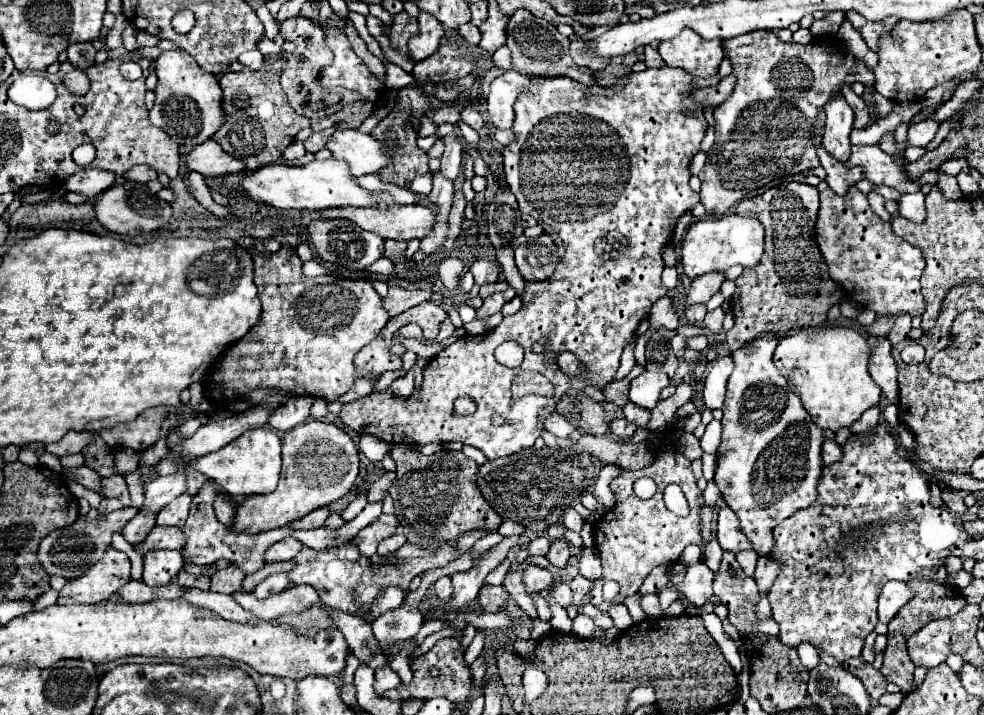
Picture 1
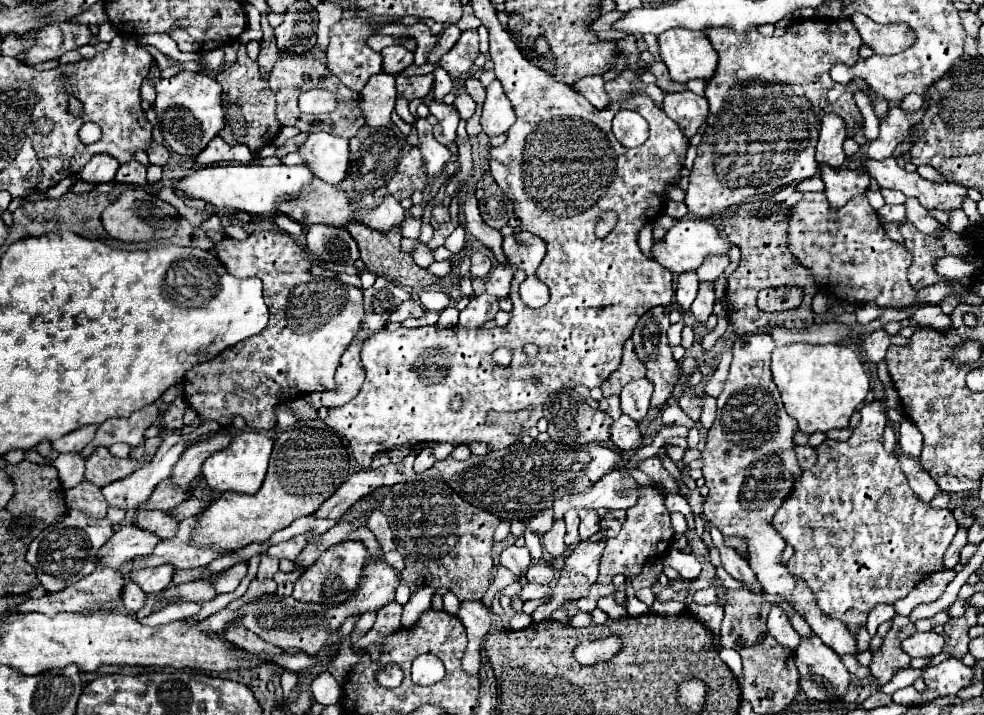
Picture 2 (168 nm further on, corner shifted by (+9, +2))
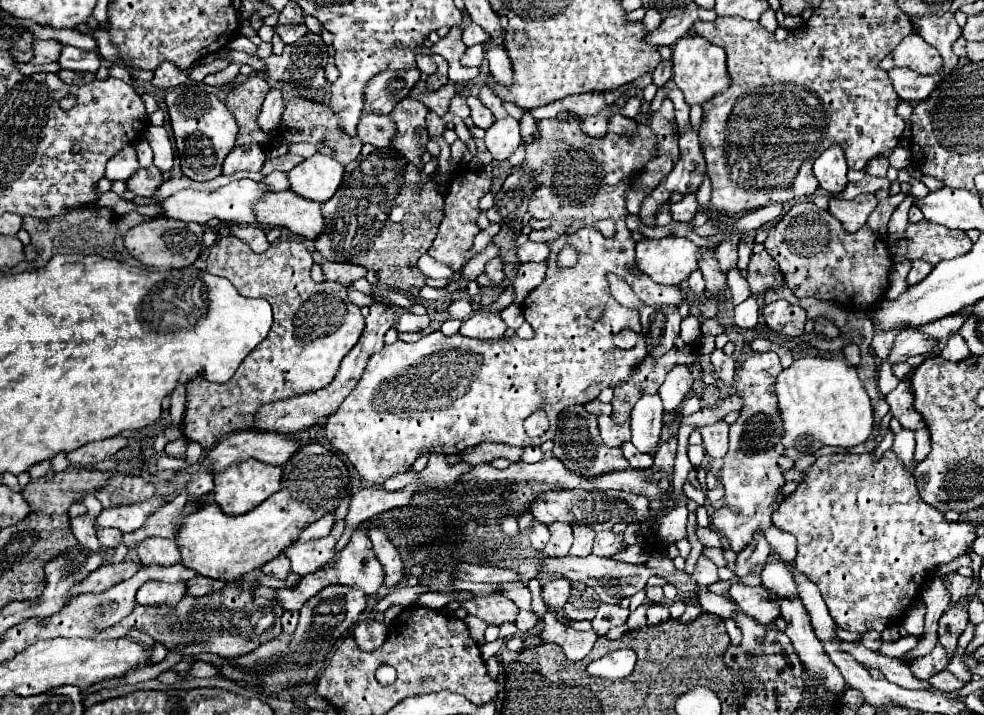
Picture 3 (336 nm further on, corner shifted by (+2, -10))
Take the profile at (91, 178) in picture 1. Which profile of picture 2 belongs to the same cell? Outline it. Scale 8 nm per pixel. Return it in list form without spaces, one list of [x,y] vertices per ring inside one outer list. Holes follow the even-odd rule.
[[[98,153],[90,159],[90,163],[82,169],[82,179],[84,181],[94,181],[94,183],[108,183],[114,179],[120,163],[116,157],[110,153]]]

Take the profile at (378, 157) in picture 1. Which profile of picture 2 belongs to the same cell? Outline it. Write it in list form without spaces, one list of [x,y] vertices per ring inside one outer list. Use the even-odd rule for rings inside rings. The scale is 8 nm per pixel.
[[[310,133],[298,153],[314,177],[334,185],[344,179],[350,157],[348,139],[330,133]]]

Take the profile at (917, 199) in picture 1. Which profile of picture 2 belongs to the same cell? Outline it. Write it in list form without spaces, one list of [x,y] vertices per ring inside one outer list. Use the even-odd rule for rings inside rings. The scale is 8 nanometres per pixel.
[[[906,199],[906,217],[908,221],[924,235],[930,235],[930,237],[940,237],[942,233],[942,223],[938,223],[924,207],[920,207],[920,203],[916,199]]]

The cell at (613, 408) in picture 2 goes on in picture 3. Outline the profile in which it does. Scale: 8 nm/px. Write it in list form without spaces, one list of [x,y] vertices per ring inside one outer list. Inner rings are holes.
[[[599,415],[599,431],[601,431],[601,439],[613,447],[619,447],[621,443],[631,439],[629,421],[615,423],[609,415]]]

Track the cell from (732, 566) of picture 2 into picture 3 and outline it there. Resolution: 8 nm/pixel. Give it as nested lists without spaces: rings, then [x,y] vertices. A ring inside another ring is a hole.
[[[733,583],[729,593],[747,615],[763,625],[779,617],[779,601],[771,601],[769,591],[763,585],[751,587],[743,583]]]

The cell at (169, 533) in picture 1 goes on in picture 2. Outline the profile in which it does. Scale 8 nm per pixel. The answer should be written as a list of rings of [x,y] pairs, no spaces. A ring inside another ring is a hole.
[[[132,525],[120,527],[112,539],[96,553],[98,567],[110,567],[118,569],[124,561],[132,561],[136,557],[142,557],[144,553],[152,553],[154,545],[160,539],[154,533],[144,533]]]

